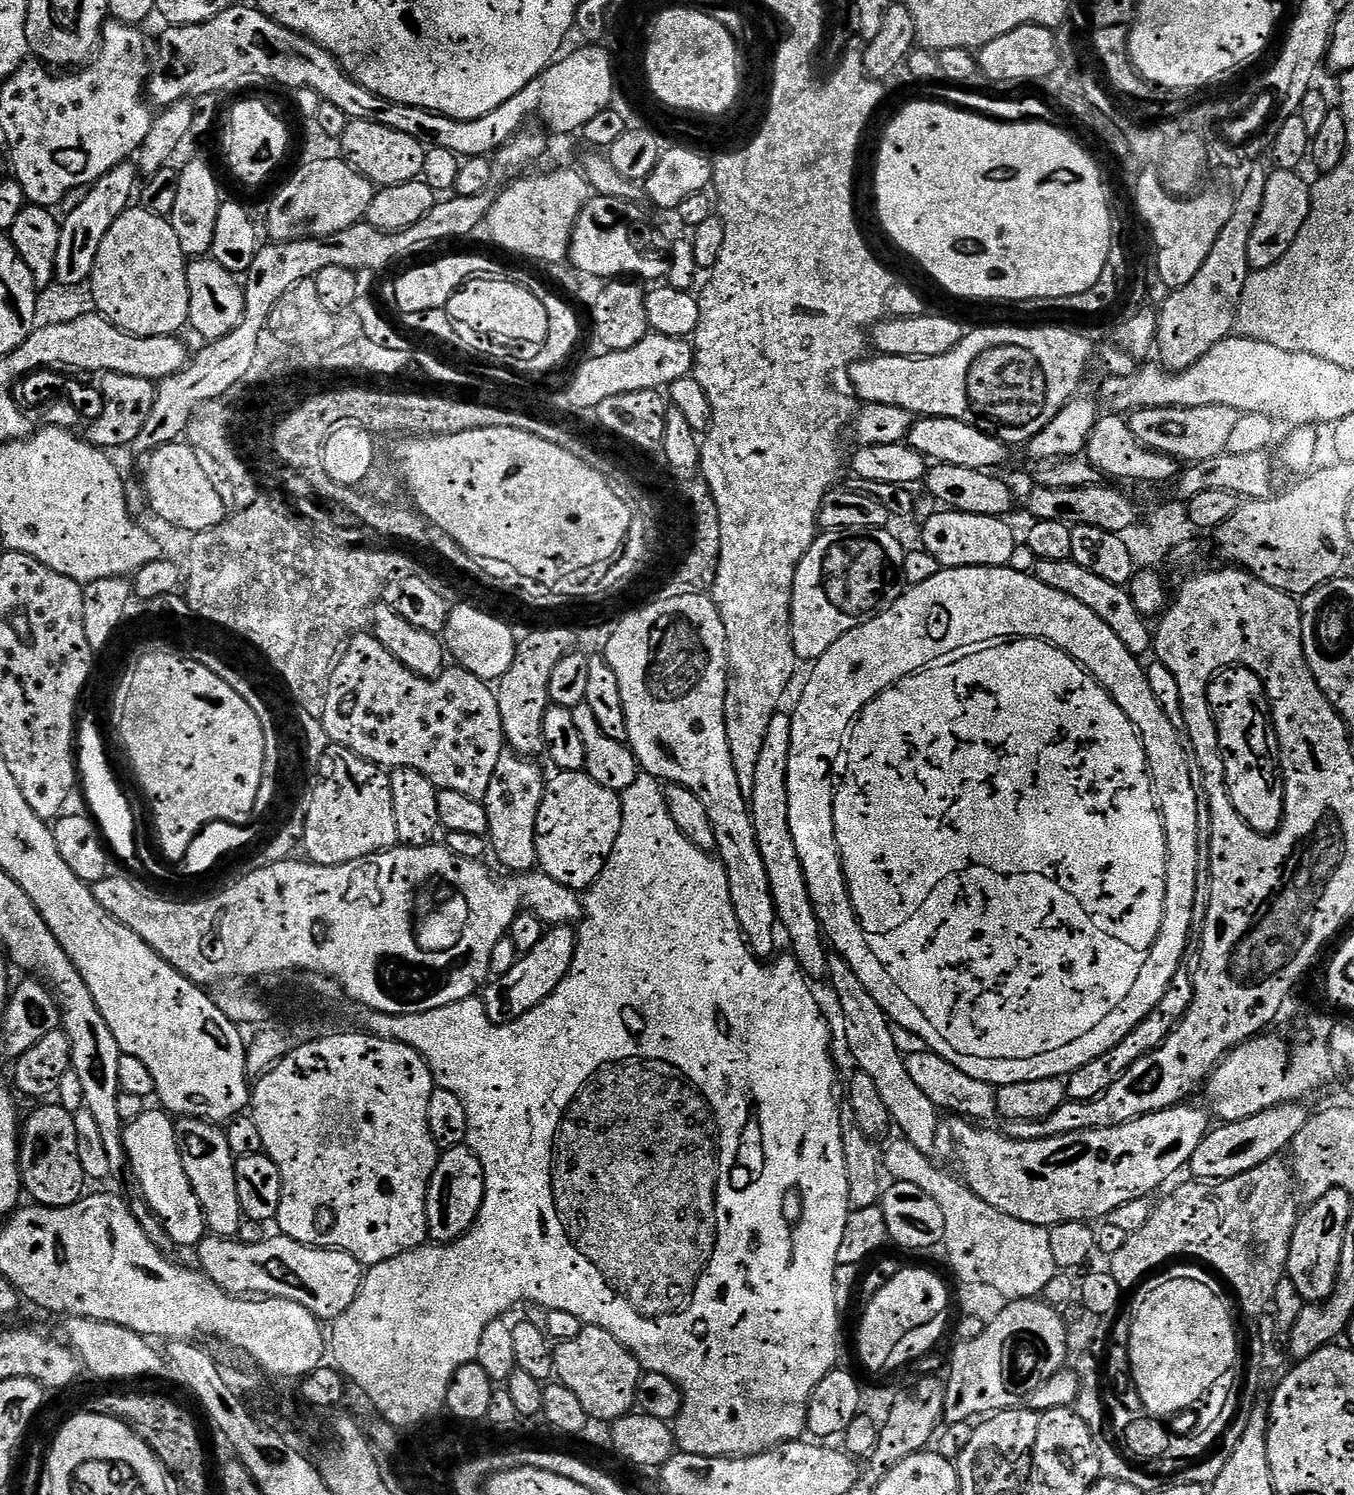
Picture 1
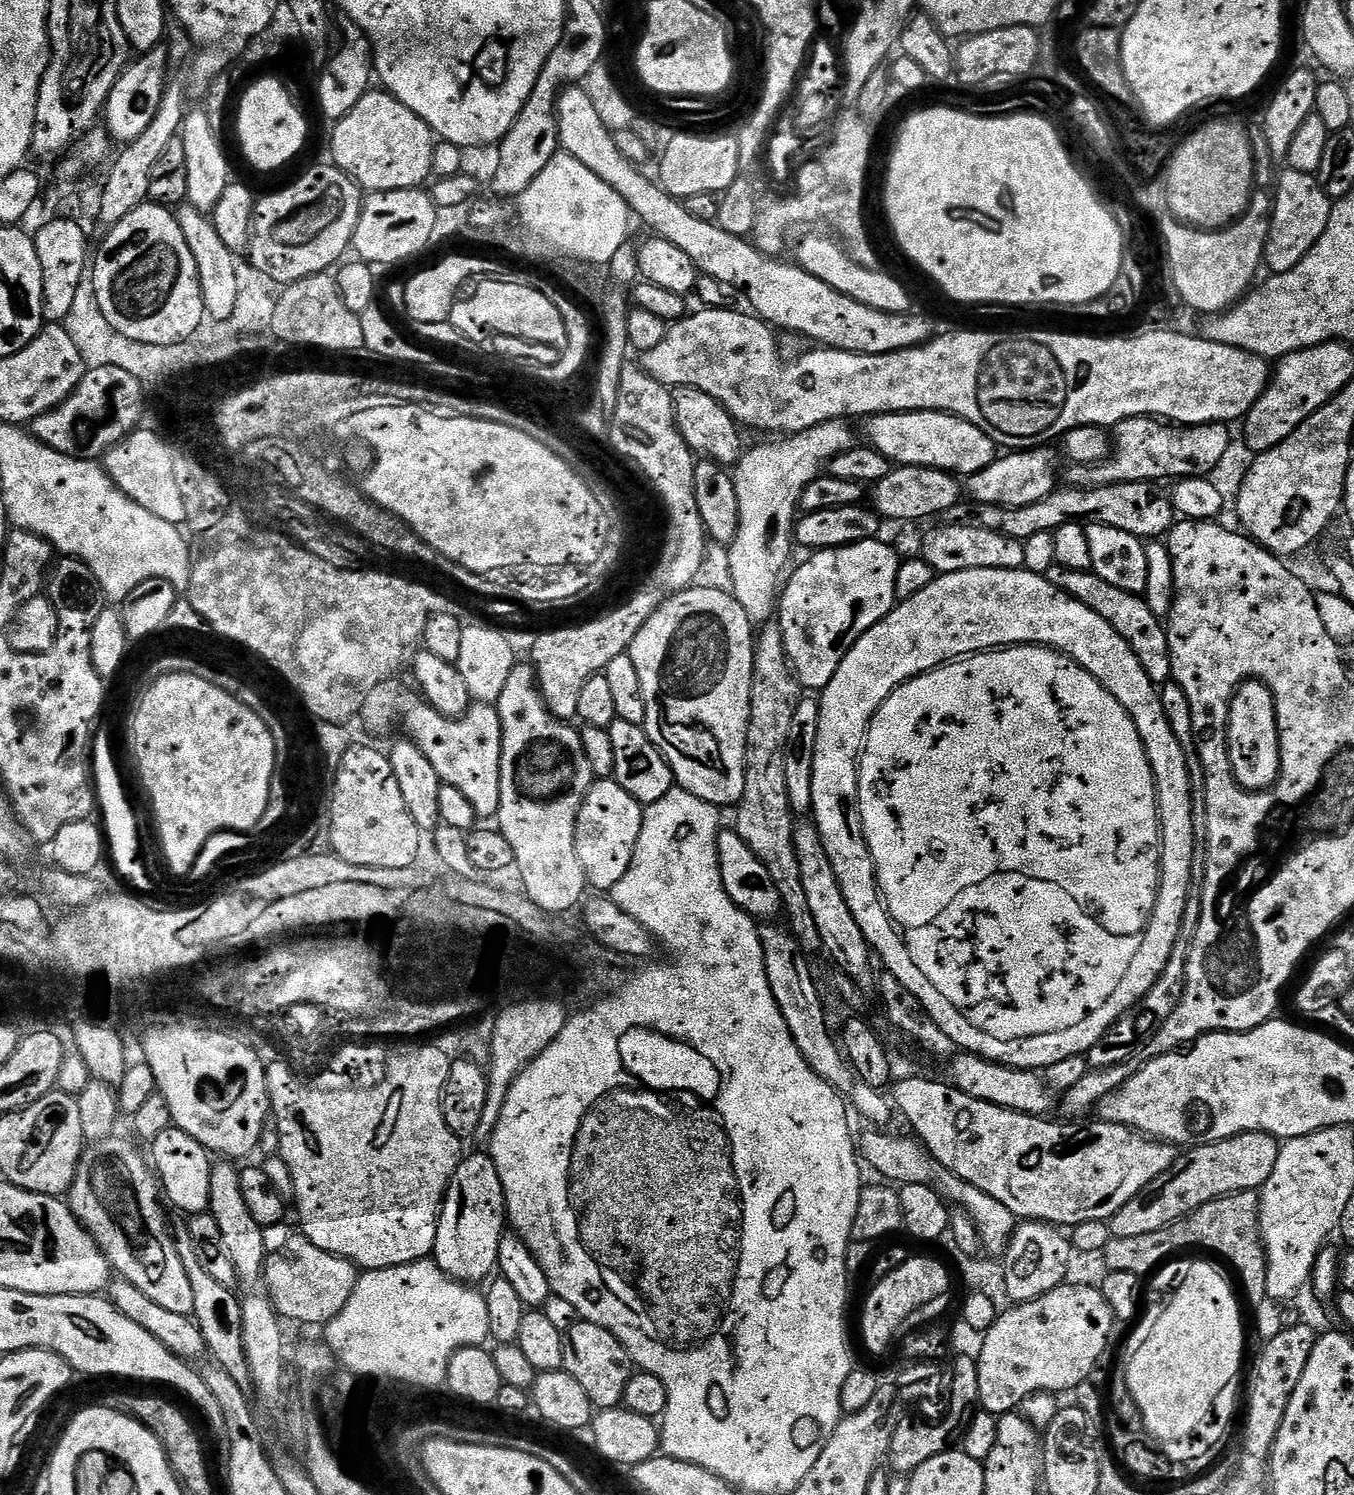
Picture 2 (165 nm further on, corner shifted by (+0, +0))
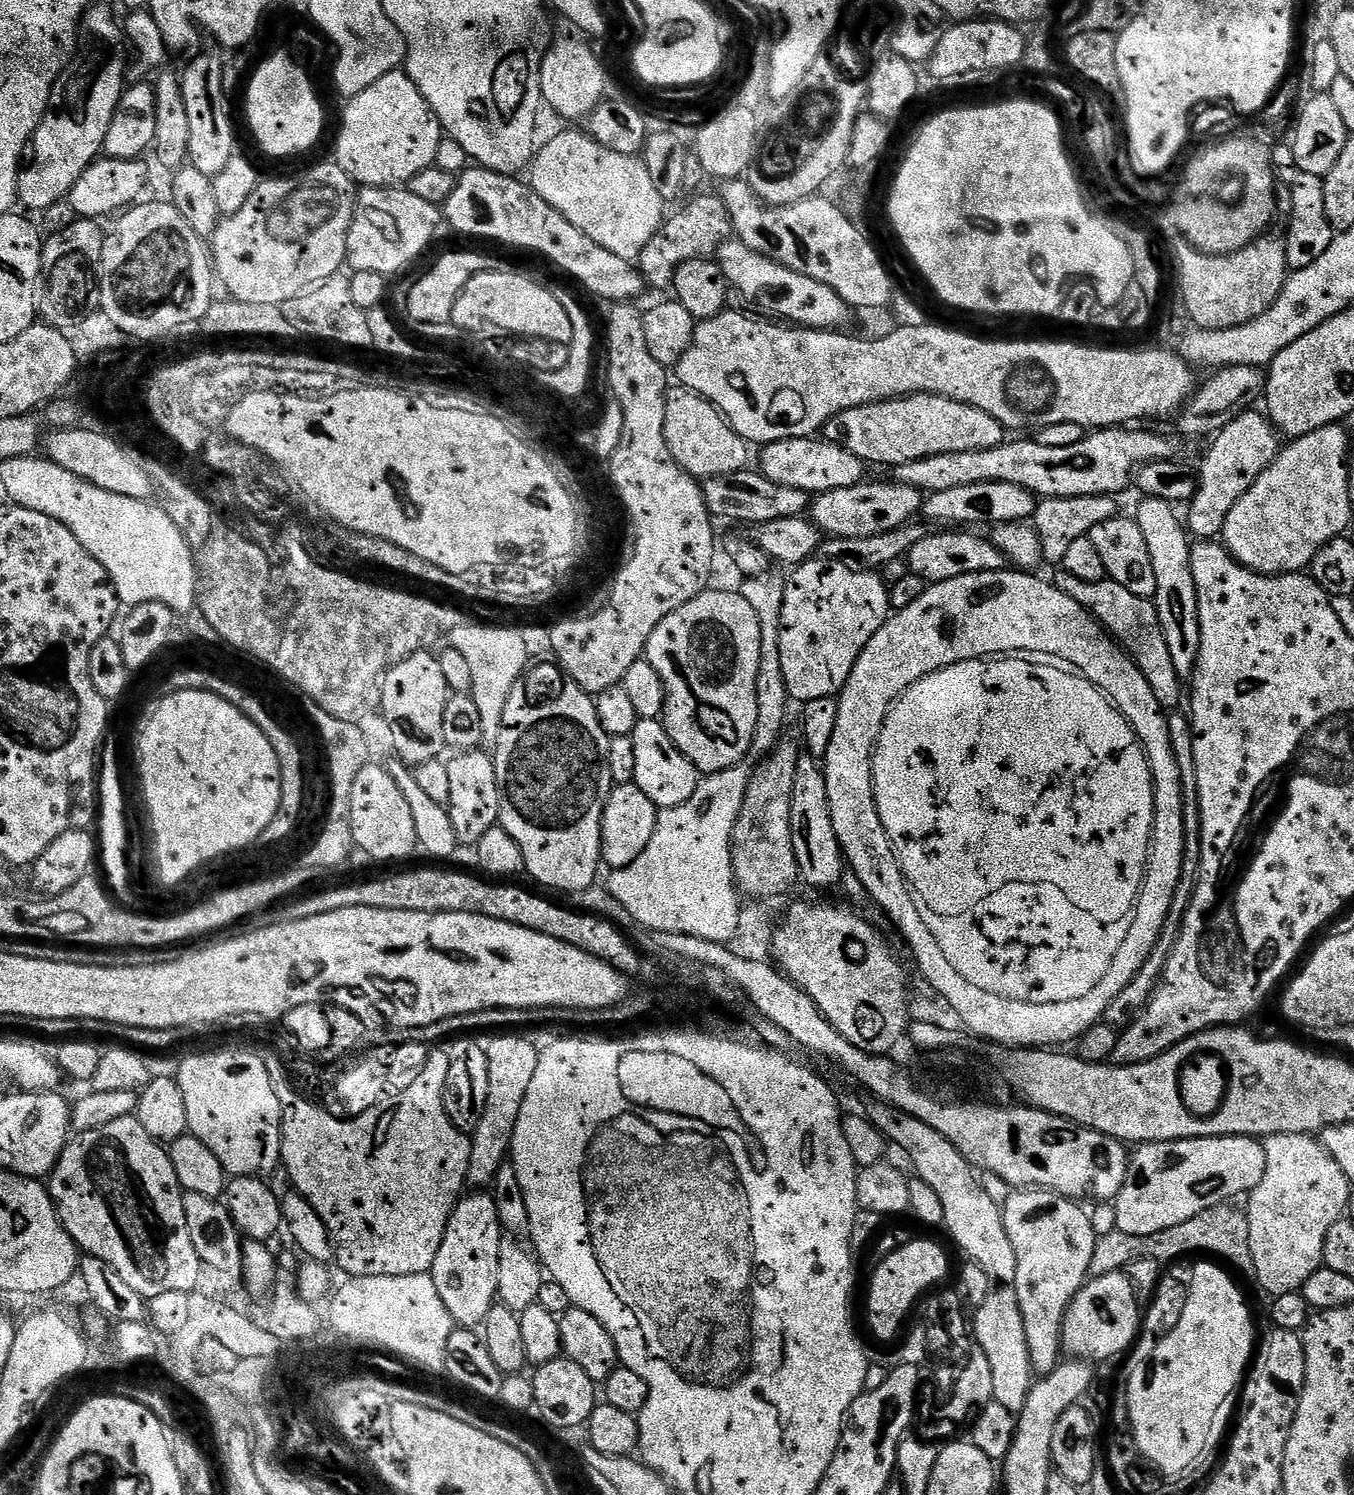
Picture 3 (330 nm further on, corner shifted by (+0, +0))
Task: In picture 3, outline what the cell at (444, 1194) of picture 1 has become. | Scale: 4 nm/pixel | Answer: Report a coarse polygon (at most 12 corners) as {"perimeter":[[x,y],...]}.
{"perimeter":[[461,1195],[430,1275],[453,1325],[498,1300],[494,1196]]}

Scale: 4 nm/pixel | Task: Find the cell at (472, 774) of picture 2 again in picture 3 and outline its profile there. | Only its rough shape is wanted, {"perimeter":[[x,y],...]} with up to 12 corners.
{"perimeter":[[484,750],[447,761],[446,809],[457,845],[497,827],[496,761]]}

